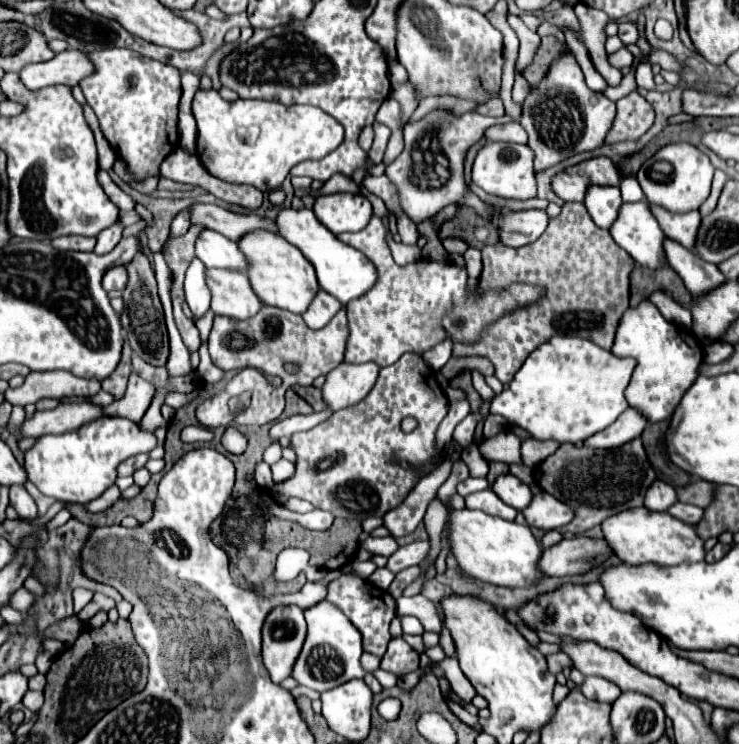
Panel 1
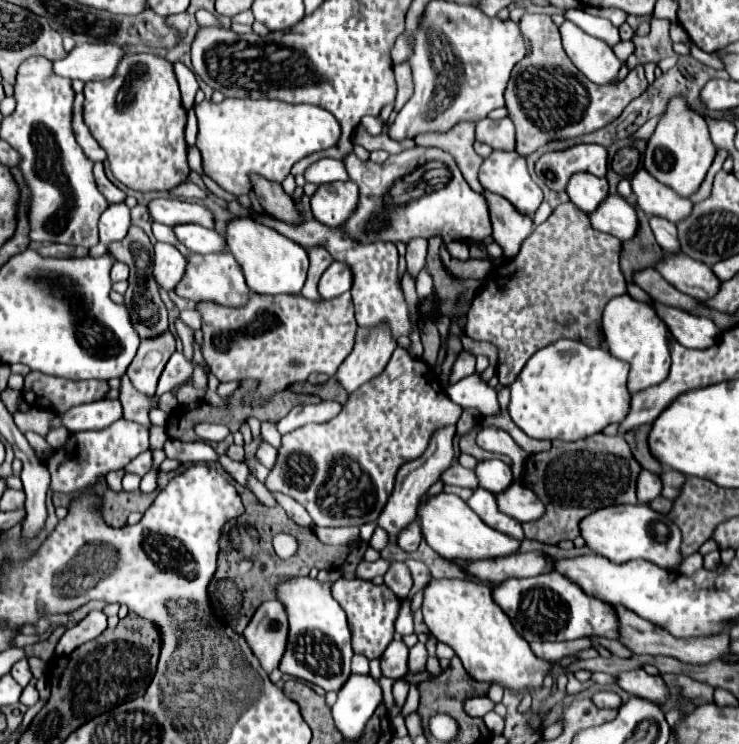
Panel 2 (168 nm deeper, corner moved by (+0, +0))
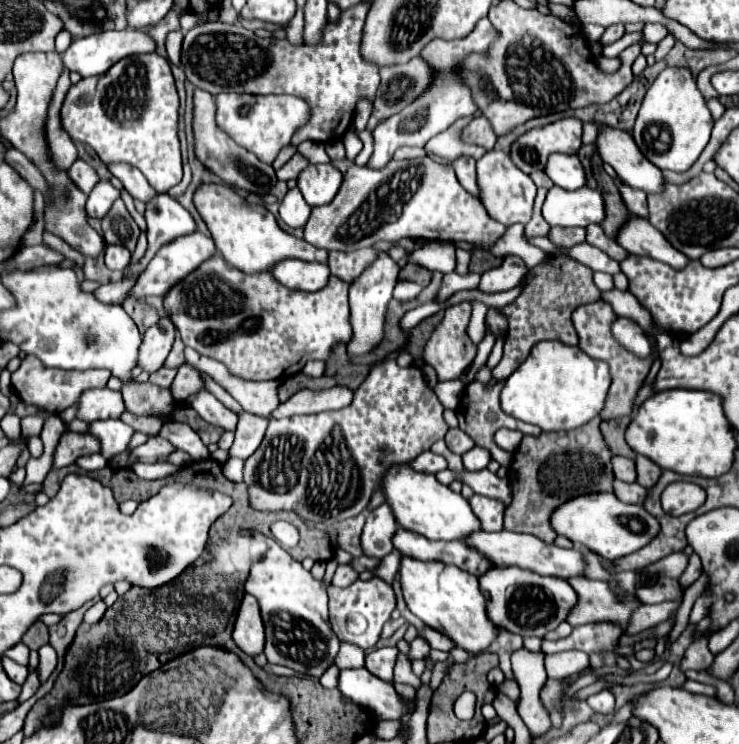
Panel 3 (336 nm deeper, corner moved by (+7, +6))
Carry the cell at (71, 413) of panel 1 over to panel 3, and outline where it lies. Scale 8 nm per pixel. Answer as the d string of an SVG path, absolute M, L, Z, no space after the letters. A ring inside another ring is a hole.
M102 388L102 390L88 390L78 400L78 418L86 422L94 420L108 420L108 418L120 418L126 410L122 394Z

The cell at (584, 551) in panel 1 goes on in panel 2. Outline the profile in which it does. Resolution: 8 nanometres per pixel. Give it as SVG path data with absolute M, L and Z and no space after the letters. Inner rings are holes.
M519 552L513 556L497 558L497 560L479 560L467 564L467 570L481 580L489 580L501 584L509 578L529 578L555 570L555 558L543 552Z

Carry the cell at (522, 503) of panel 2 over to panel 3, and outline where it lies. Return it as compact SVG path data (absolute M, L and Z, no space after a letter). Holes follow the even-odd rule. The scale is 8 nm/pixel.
M446 468L446 470L438 472L436 478L438 478L438 482L442 482L446 486L452 484L452 482L468 484L476 494L482 494L482 496L488 496L488 498L498 498L504 504L510 504L510 500L512 500L512 490L510 490L508 482L500 480L490 470L478 470L478 472L462 470L462 472L454 472L454 470Z

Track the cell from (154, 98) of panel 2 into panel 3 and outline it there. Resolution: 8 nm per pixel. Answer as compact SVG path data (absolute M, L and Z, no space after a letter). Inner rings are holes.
M136 54L118 60L106 74L82 78L74 84L62 104L60 122L72 140L80 140L96 150L104 164L126 162L136 166L156 192L168 192L182 180L182 160L178 142L178 92L170 64L160 54Z

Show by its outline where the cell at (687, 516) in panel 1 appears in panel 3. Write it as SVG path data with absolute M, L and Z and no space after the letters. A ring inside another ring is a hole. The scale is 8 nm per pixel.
M614 480L614 494L618 500L626 502L626 504L640 504L646 498L646 488L642 488L640 484L628 484L622 480Z

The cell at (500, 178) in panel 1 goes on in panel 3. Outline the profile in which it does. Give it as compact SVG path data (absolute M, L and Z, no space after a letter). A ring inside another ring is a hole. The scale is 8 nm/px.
M488 150L478 162L476 162L476 178L478 178L478 200L494 218L496 222L504 226L512 224L528 224L532 218L532 206L536 198L536 184L528 174L524 174L520 168L516 168L506 152L500 150Z

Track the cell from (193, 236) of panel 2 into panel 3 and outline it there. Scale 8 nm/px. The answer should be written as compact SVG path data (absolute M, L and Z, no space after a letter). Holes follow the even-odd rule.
M158 194L158 198L154 198L154 202L148 202L144 218L146 218L146 226L148 226L148 250L142 260L128 264L124 268L126 278L140 274L148 266L150 256L154 256L154 252L162 244L196 230L196 224L192 220L192 216L188 214L188 210L176 198L172 198L168 194Z

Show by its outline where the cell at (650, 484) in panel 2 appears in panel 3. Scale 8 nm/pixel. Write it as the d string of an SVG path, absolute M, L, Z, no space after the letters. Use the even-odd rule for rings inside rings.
M614 456L612 458L612 466L614 466L614 476L618 480L624 480L624 482L634 482L636 480L634 460L624 458L624 456Z

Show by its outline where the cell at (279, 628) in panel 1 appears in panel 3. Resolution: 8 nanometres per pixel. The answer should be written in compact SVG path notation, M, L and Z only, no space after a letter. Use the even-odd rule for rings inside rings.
M244 594L240 602L232 640L248 656L256 656L264 650L264 624L258 602L250 594Z

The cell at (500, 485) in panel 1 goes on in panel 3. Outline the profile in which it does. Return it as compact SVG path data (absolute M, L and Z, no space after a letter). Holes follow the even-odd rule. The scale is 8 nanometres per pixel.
M470 448L468 452L462 454L462 464L466 470L482 470L490 462L490 452L486 448Z

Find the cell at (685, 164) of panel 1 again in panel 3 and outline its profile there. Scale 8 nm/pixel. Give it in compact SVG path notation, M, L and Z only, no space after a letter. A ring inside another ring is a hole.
M668 66L656 76L652 86L648 88L632 136L640 152L660 170L684 172L696 162L700 152L706 148L712 126L714 118L706 106L702 92L696 86L692 70Z

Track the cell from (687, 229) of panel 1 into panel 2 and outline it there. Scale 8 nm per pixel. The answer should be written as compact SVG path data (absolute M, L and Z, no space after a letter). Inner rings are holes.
M643 168L631 178L631 188L635 194L637 206L645 212L645 216L659 216L673 224L685 220L693 210L693 202L677 196L671 188L653 180Z

